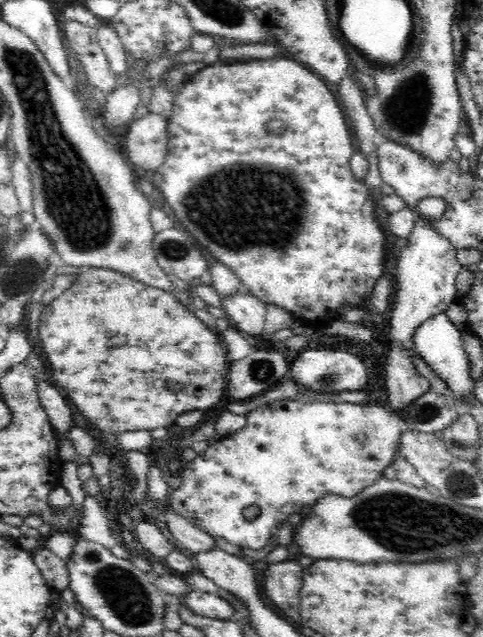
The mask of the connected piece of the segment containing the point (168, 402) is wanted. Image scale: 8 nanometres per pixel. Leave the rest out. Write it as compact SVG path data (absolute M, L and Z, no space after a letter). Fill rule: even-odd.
M84 266L75 276L75 281L69 286L69 289L59 294L59 297L56 297L44 307L38 323L39 339L41 339L39 346L43 355L45 355L45 359L49 361L51 375L57 383L56 387L61 391L61 394L67 393L67 397L73 401L75 407L83 413L83 416L91 424L99 428L107 437L111 435L115 438L119 433L127 431L167 428L177 421L181 413L195 410L204 412L219 402L223 397L225 381L229 373L229 362L225 350L219 344L219 335L215 329L203 323L194 313L191 313L180 295L151 287L112 269ZM169 385L181 385L181 389L174 391L169 388Z

